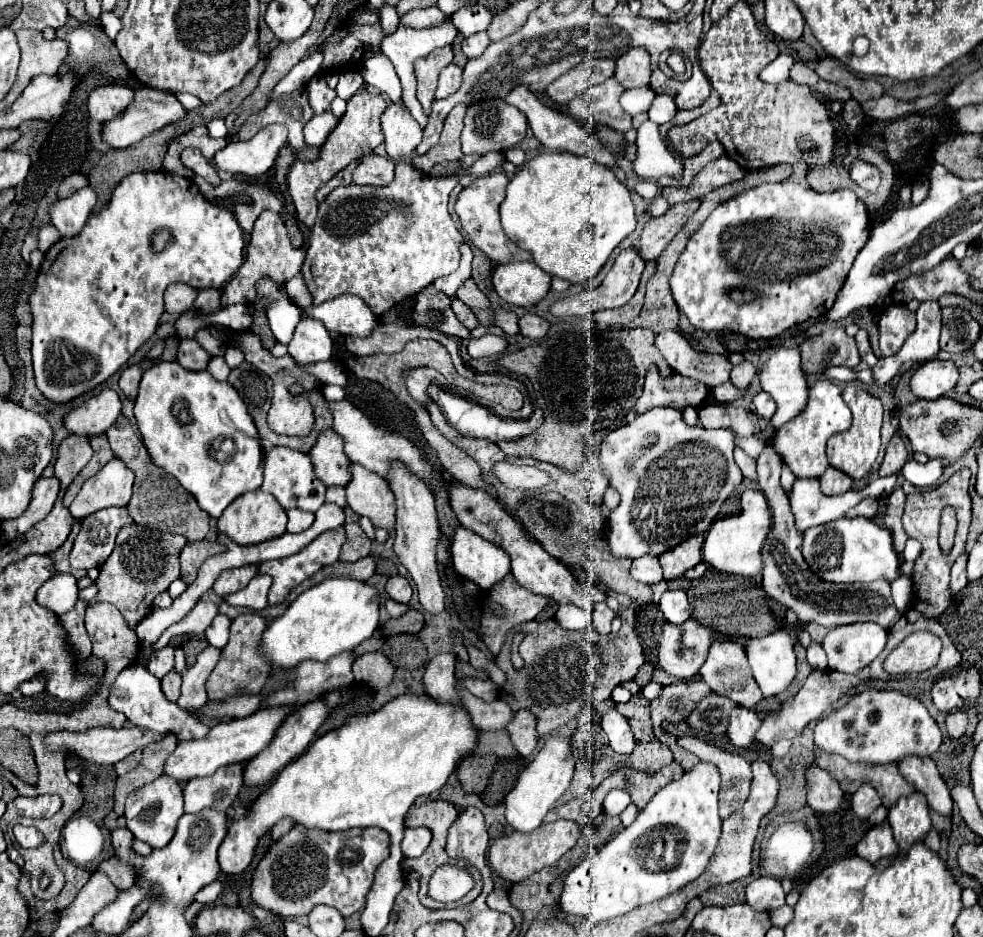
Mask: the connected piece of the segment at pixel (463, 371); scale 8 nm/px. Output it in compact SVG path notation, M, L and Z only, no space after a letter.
M391 323L391 325L377 325L375 327L375 333L371 335L371 337L367 337L367 339L355 339L355 337L347 337L347 349L349 349L349 353L353 353L353 355L357 355L357 357L367 357L367 355L377 355L377 353L387 353L387 355L391 355L391 353L395 353L395 351L401 351L403 347L405 347L405 343L407 341L411 341L411 339L417 339L417 337L423 337L423 339L435 339L435 341L439 341L449 353L451 353L451 359L453 359L453 365L455 365L455 369L457 369L457 373L461 375L461 377L467 377L467 379L471 379L471 381L477 381L477 383L505 383L505 385L513 385L513 387L517 387L519 391L525 391L525 385L521 383L521 381L517 381L517 379L511 379L511 377L507 377L507 375L497 375L497 373L475 373L475 371L471 371L469 367L465 367L465 363L461 361L461 355L459 355L459 345L451 339L451 337L447 337L447 335L443 335L443 333L439 333L439 331L433 331L433 329L427 329L427 327L401 327L401 325L395 325L395 323Z

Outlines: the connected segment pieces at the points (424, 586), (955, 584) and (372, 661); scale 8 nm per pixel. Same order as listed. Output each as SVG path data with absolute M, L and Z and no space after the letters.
M401 461L391 463L391 471L387 473L385 481L393 491L395 505L397 505L397 525L395 525L395 545L393 545L395 553L413 577L413 583L417 585L417 593L419 593L419 603L423 605L423 609L431 615L439 615L445 609L445 591L441 587L441 577L435 561L439 523L437 523L433 493L417 475L407 471L405 463Z
M961 555L953 569L951 569L951 585L949 585L949 593L951 597L959 595L965 587L967 587L967 577L965 577L965 565L967 565L967 555Z
M381 651L365 653L353 663L353 675L357 683L363 683L371 689L381 689L387 687L393 679L393 665Z

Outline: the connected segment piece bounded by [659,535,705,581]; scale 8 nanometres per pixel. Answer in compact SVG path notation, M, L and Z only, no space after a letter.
M695 535L695 539L687 539L683 547L675 547L675 551L667 551L667 555L661 555L661 567L665 573L665 581L681 577L685 571L693 569L697 563L701 563L701 549L703 549L703 535Z

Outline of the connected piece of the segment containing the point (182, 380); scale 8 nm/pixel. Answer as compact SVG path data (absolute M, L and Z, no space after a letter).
M159 361L143 373L133 411L153 463L171 473L211 517L217 519L239 495L261 487L259 433L229 383L215 381L207 371L187 371L177 361Z

